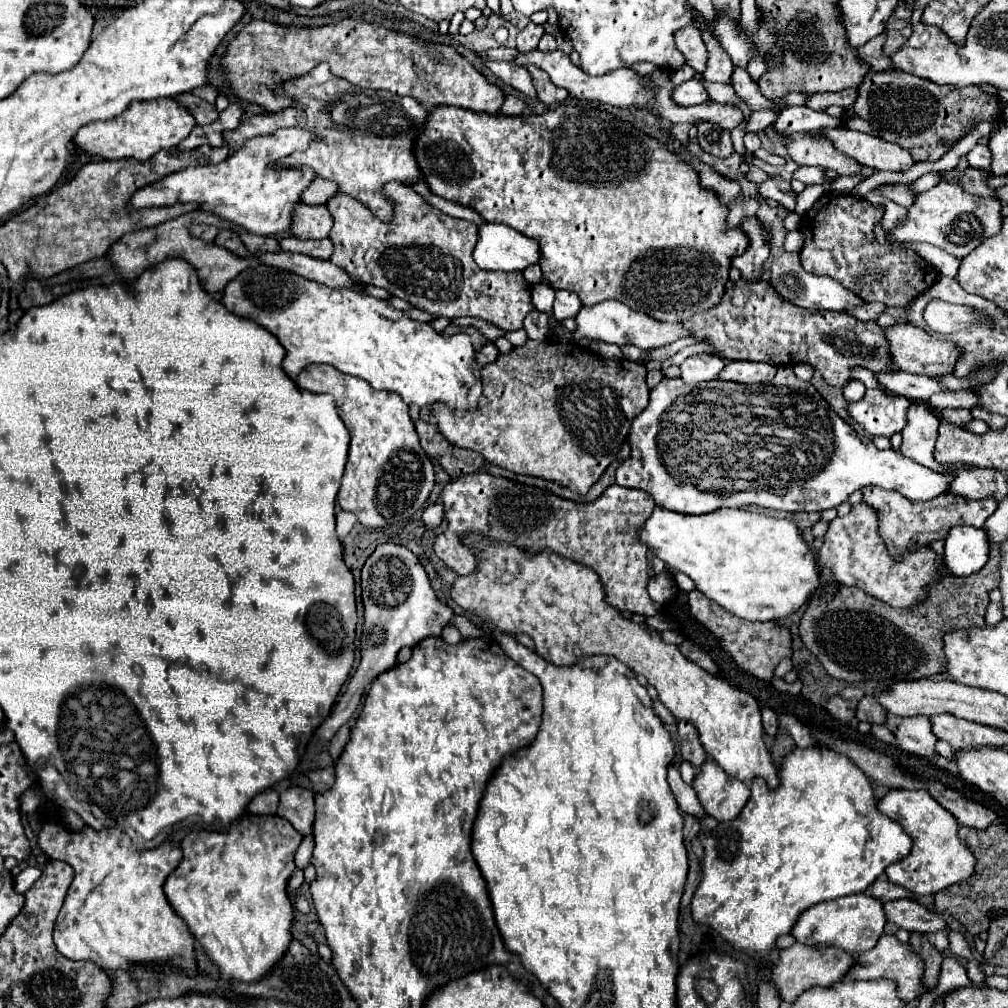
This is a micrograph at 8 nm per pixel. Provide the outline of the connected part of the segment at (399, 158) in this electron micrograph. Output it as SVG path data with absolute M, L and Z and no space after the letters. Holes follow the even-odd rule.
M319 63L309 75L301 75L301 79L293 79L293 83L285 83L281 87L285 95L293 95L297 103L293 107L285 107L277 113L259 113L245 123L241 123L233 131L225 131L223 139L229 147L237 149L239 141L245 143L253 135L269 135L281 127L299 127L305 131L315 131L317 139L311 141L307 151L295 151L293 155L283 159L283 167L299 167L309 165L315 169L315 175L335 181L341 193L351 195L353 199L361 199L363 205L373 211L375 217L381 221L391 221L393 207L391 203L379 193L381 187L389 181L413 183L421 177L419 165L413 157L413 141L423 129L427 111L411 97L397 97L389 91L375 91L375 89L361 89L345 79L331 75L325 63ZM353 95L355 107L349 105L353 117L345 117L343 123L331 117L331 109L337 103L347 103L345 97Z

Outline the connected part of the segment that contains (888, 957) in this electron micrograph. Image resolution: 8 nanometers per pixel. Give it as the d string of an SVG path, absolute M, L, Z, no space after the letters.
M883 933L873 949L857 955L857 959L851 965L851 969L847 971L845 979L891 979L897 985L897 995L903 1001L911 1001L911 999L921 995L921 973L923 973L921 969L923 969L923 963L911 951L909 945L899 943L899 939L895 935Z

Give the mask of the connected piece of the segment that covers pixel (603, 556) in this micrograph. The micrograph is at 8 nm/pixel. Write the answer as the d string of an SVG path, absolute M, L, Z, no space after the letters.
M481 471L449 481L441 493L441 503L445 505L447 529L437 535L435 555L459 575L471 575L479 563L473 549L461 543L461 537L481 533L483 539L511 543L527 555L551 549L561 557L585 563L601 577L605 601L611 607L645 617L657 613L657 605L647 595L647 547L637 539L637 529L655 507L653 497L645 491L613 483L593 503L575 503L551 491Z

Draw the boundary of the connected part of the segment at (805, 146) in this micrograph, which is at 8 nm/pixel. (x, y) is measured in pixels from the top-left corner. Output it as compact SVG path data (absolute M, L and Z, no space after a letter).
M793 133L785 137L787 137L787 153L799 165L817 165L823 169L833 169L839 175L855 175L865 169L857 161L839 153L829 139L817 139L811 133Z

